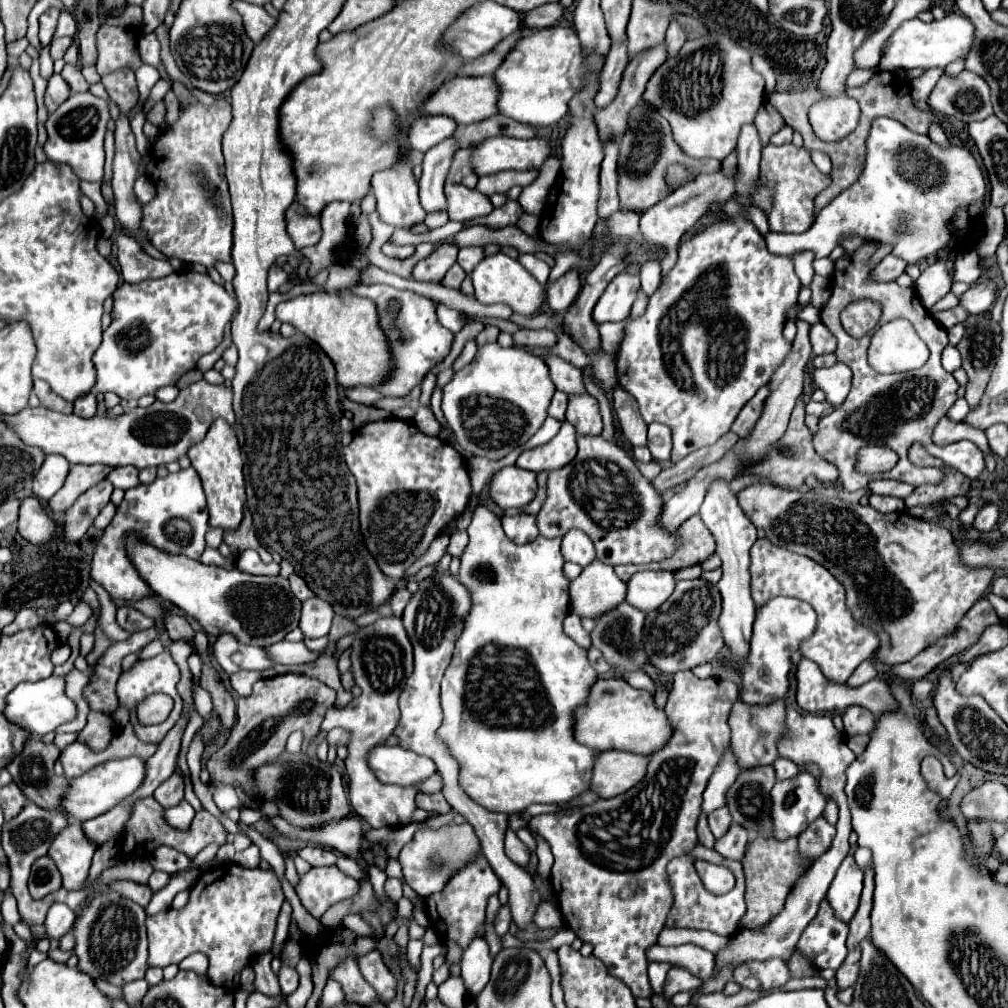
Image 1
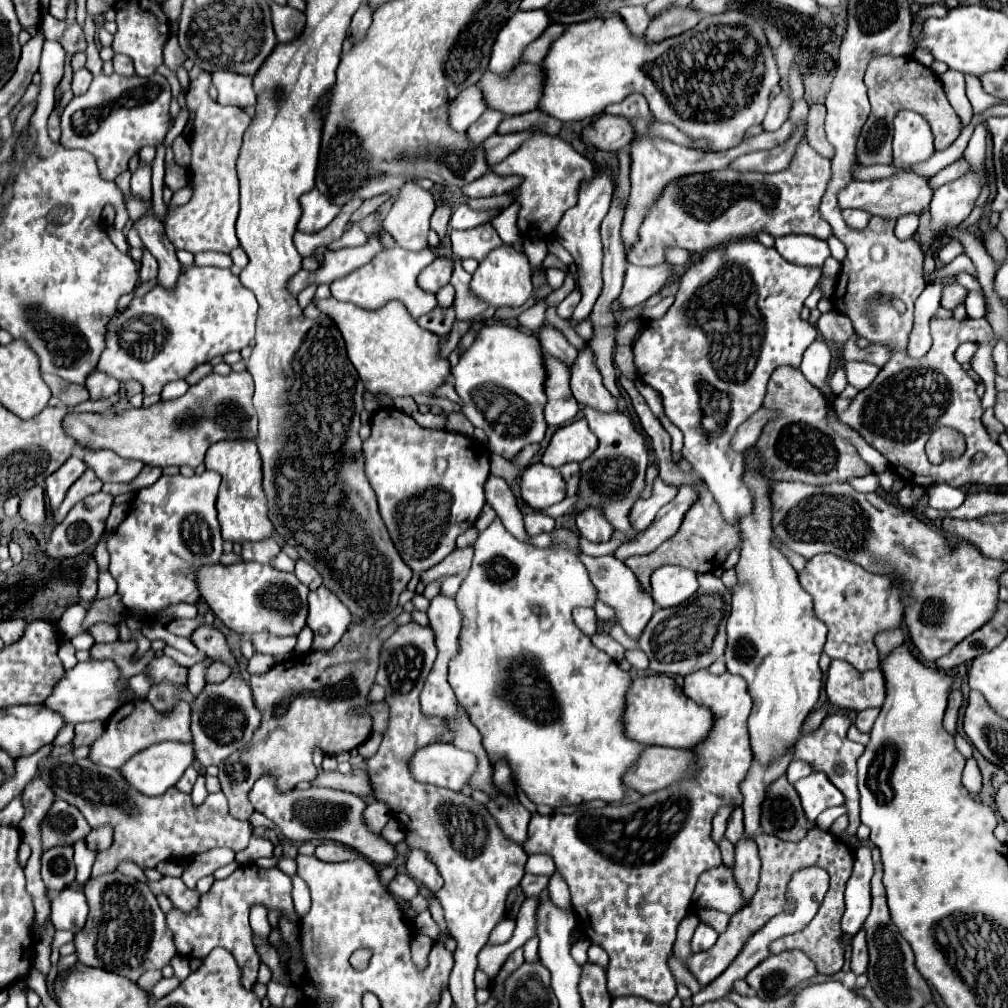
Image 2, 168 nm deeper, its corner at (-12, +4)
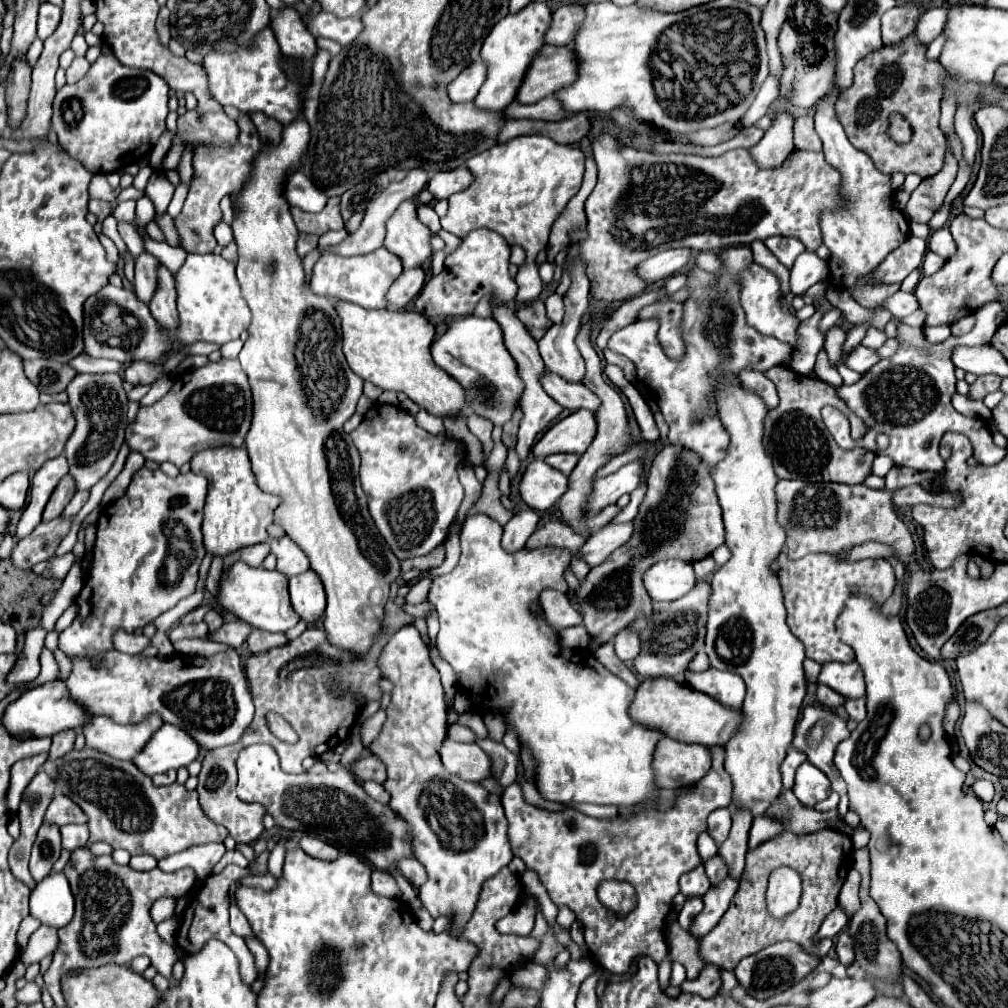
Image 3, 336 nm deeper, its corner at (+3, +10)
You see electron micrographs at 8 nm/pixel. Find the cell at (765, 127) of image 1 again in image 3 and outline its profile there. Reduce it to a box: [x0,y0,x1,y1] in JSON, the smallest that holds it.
[779,21,797,57]

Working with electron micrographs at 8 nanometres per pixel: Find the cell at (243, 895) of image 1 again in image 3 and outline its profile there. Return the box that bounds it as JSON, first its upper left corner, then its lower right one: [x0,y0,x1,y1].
[177,865,259,985]

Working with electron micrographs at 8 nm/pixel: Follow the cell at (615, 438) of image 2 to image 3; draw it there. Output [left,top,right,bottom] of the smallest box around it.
[541,371,599,411]

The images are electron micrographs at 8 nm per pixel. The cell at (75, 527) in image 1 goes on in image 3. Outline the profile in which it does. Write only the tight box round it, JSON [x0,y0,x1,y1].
[11,519,71,571]

